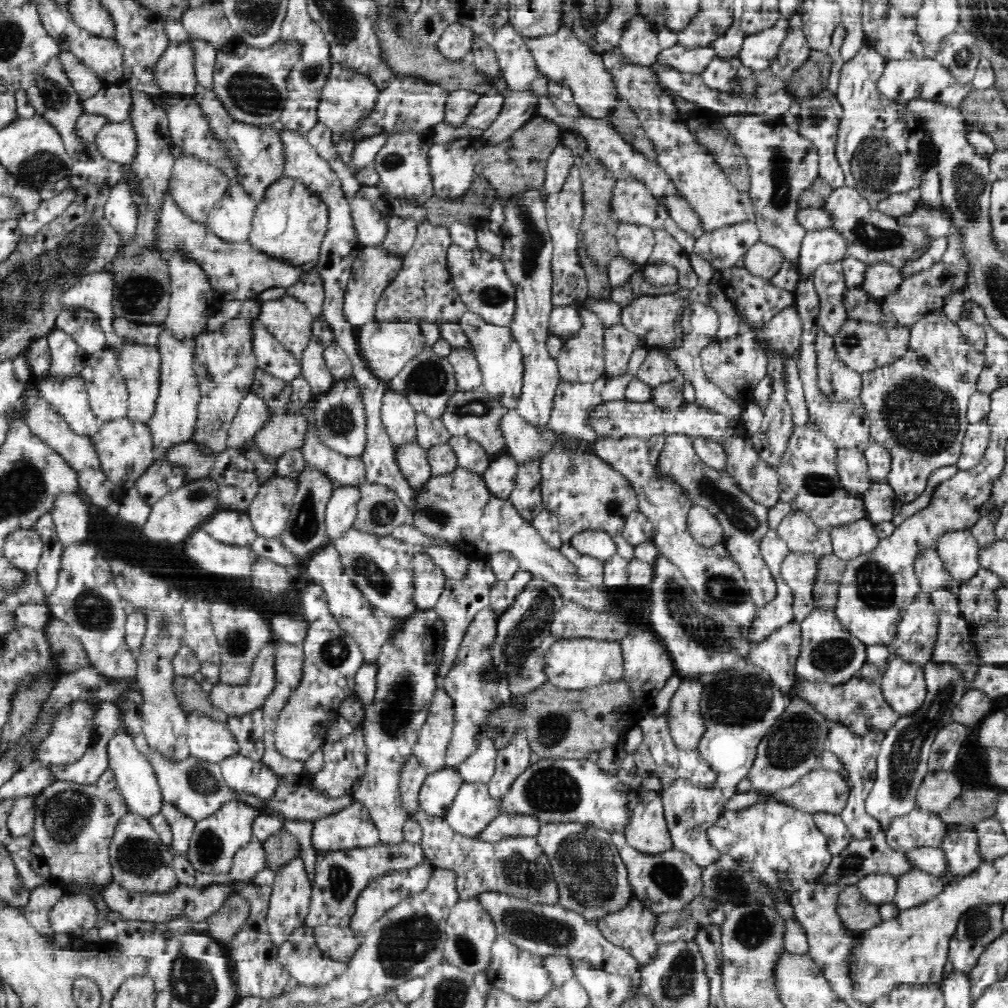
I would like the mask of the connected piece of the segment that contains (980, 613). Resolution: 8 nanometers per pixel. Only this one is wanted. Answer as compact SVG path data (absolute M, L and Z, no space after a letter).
M978 569L972 578L962 580L957 588L957 606L961 616L968 622L985 621L993 617L992 589L1002 584L991 572Z

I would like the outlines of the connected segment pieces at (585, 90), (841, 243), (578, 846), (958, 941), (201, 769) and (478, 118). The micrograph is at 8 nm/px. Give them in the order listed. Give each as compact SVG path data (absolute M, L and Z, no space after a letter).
M559 28L555 33L523 37L523 45L534 61L535 69L549 81L567 86L573 92L573 102L586 113L605 118L612 110L618 97L603 59L591 54L588 46L578 42L567 28Z
M824 227L806 231L800 243L799 261L796 266L799 282L810 281L821 264L839 264L844 255L845 241L835 230Z
M578 824L566 825L540 825L534 837L537 844L546 855L557 888L557 905L564 910L580 914L586 923L599 926L606 918L618 915L633 900L632 885L628 878L628 869L619 854L618 848L613 844L611 834L602 830L596 834L595 828L584 827Z
M980 905L965 910L950 937L947 960L953 972L968 974L980 955L1006 929L1002 923L1003 905Z
M142 734L135 738L135 742L136 748L144 753L152 765L158 782L158 791L162 795L162 803L174 806L195 822L214 814L222 802L236 798L236 795L228 791L228 787L224 785L220 765L198 760L192 756L192 753L188 753L185 757L170 757L170 755L148 747Z
M485 93L480 94L476 106L462 119L462 122L454 125L454 123L450 123L450 121L444 118L442 124L448 126L448 128L452 128L452 130L462 130L462 128L486 130L494 122L494 119L498 116L498 112L502 110L503 102L504 99L499 96Z

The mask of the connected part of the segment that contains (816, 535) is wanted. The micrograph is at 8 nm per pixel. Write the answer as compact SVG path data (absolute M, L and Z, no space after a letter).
M803 512L786 515L776 529L789 552L814 554L816 557L833 552L829 531L819 529Z

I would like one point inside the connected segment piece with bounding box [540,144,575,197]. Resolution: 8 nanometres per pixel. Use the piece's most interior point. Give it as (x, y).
(556, 168)

